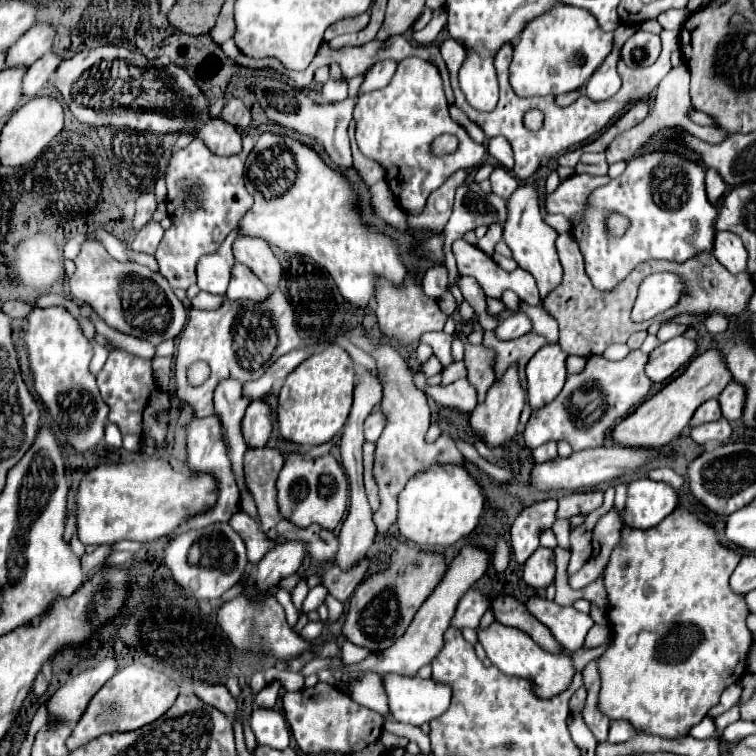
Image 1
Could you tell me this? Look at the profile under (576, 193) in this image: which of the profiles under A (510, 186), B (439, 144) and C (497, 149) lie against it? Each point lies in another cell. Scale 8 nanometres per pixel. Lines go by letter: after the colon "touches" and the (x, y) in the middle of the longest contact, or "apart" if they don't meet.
A: apart
B: apart
C: apart

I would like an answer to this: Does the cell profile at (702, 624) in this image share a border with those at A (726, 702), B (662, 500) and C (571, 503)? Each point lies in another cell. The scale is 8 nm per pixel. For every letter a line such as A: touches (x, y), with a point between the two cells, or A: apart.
A: touches (720, 696)
B: touches (652, 526)
C: apart

